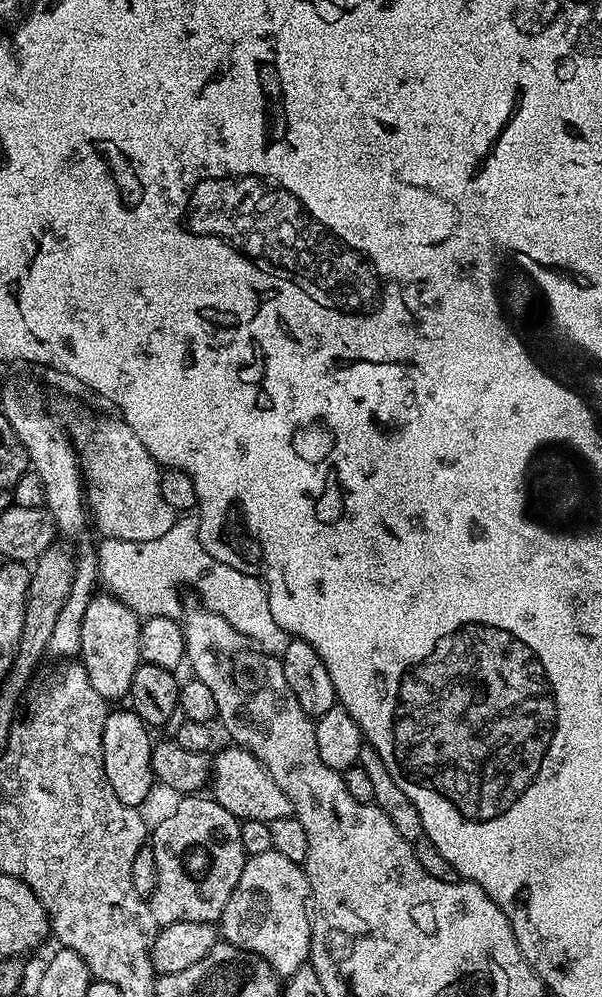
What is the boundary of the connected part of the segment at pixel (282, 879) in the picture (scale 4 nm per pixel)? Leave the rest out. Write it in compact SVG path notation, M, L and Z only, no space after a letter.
M275 850L247 857L242 878L238 878L238 886L234 886L234 894L230 894L230 902L226 902L226 910L222 910L220 915L218 932L227 943L264 959L275 970L277 977L287 978L305 967L312 946L312 921L308 875L303 867L290 862L290 858Z

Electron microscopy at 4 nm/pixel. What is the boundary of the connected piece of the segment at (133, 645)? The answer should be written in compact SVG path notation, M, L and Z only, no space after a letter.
M107 594L93 595L90 606L86 608L86 618L82 618L82 642L78 660L90 678L90 686L94 686L94 690L98 690L98 694L102 694L106 701L123 701L128 695L134 670L138 670L142 662L138 654L141 623L141 617L130 611L121 600Z

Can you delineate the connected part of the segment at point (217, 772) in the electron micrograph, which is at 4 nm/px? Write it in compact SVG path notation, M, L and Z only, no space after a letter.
M231 746L224 748L220 753L215 753L212 762L212 779L210 781L210 795L218 801L223 808L230 810L237 820L257 820L271 824L278 818L293 815L290 798L270 778L270 774L261 766L260 759L250 754L244 748Z

